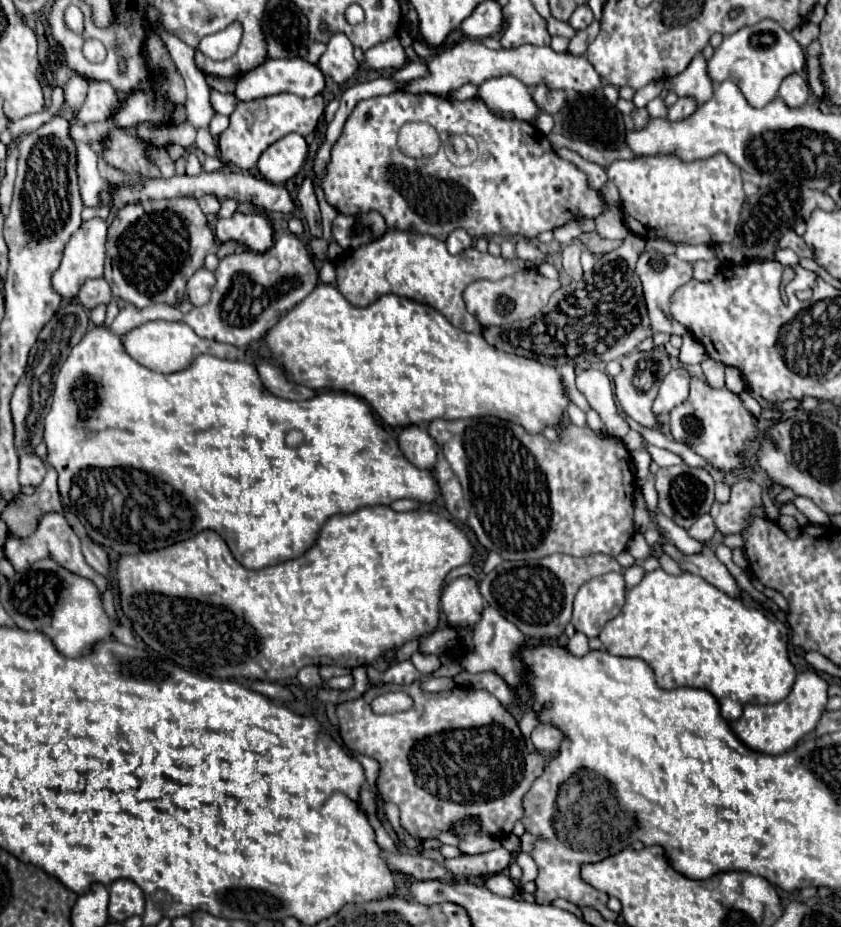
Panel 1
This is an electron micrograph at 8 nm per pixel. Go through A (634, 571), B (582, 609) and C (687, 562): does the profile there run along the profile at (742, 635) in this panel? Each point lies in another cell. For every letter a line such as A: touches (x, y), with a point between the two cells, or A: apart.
A: touches (638, 583)
B: touches (616, 615)
C: touches (712, 584)

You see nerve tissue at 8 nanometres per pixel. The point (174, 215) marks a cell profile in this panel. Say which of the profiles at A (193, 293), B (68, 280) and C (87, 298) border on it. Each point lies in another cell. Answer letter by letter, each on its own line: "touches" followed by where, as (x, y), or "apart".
A: touches (188, 279)
B: touches (105, 248)
C: touches (109, 287)

